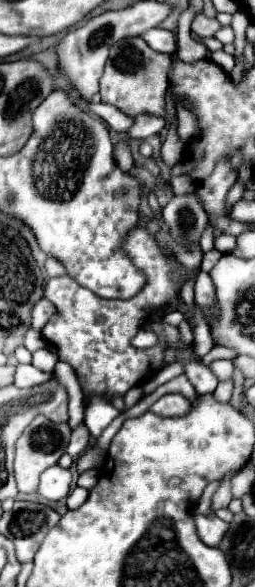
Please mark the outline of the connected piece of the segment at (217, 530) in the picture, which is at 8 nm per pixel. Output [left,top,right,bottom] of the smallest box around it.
[193,513,229,547]

